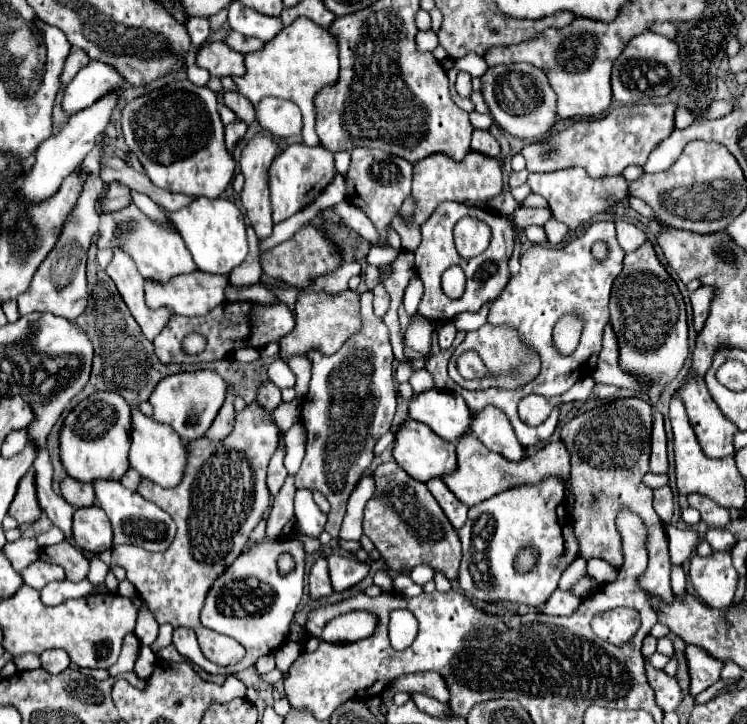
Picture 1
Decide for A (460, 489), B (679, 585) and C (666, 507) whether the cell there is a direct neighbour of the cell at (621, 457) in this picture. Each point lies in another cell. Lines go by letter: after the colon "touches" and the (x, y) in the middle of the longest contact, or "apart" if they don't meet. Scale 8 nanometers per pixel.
A: touches (570, 471)
B: touches (670, 581)
C: touches (654, 509)

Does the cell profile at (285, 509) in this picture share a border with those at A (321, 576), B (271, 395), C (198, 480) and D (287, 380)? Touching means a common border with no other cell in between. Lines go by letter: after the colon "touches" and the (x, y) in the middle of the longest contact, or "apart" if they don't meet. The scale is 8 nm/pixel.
A: apart
B: apart
C: touches (268, 509)
D: apart

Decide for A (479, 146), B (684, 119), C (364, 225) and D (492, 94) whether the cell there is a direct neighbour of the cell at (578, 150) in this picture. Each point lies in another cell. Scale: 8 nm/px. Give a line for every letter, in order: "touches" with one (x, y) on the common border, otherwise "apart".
A: apart
B: touches (674, 117)
C: apart
D: touches (537, 140)

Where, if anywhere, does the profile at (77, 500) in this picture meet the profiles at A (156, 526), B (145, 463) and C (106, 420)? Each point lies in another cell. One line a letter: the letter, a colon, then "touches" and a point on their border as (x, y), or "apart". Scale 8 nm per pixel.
A: touches (94, 493)
B: apart
C: touches (78, 480)

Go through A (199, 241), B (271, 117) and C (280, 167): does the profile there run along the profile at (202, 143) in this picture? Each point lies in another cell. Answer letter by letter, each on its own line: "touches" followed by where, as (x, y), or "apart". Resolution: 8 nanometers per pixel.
A: touches (208, 198)
B: apart
C: apart

